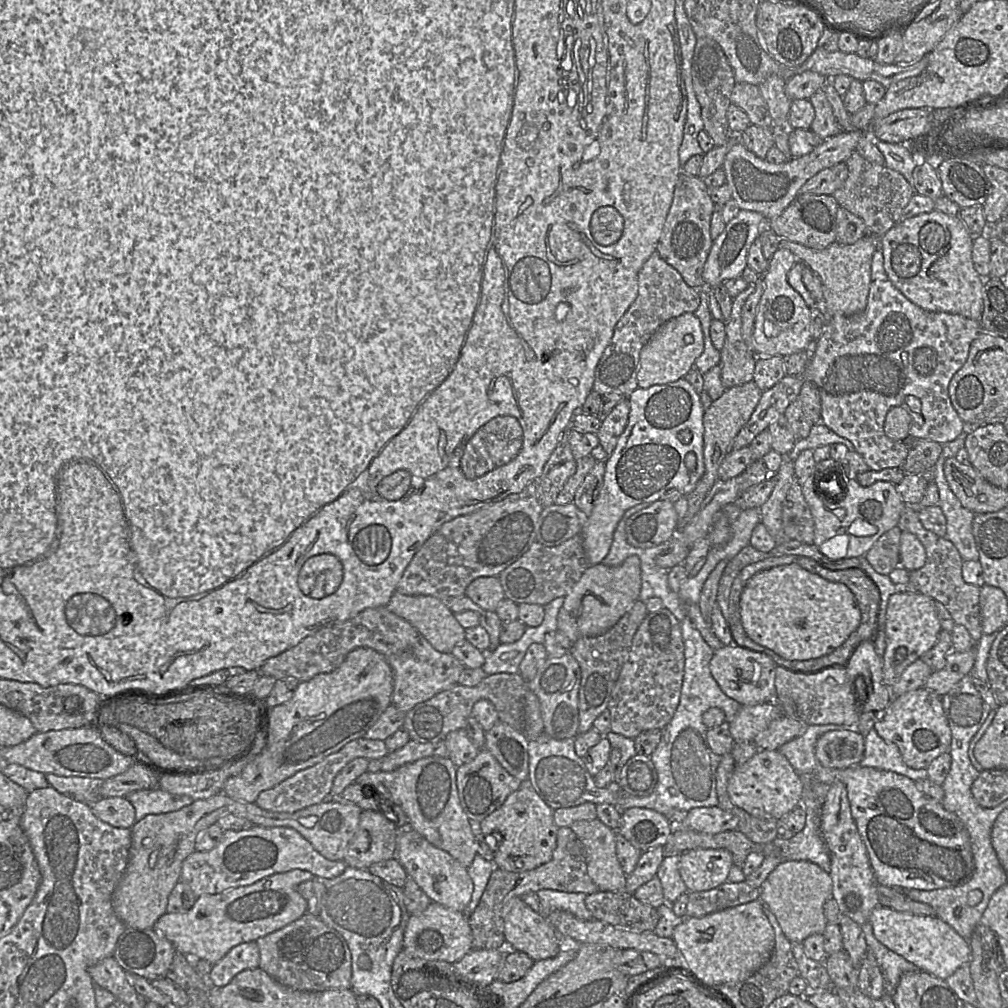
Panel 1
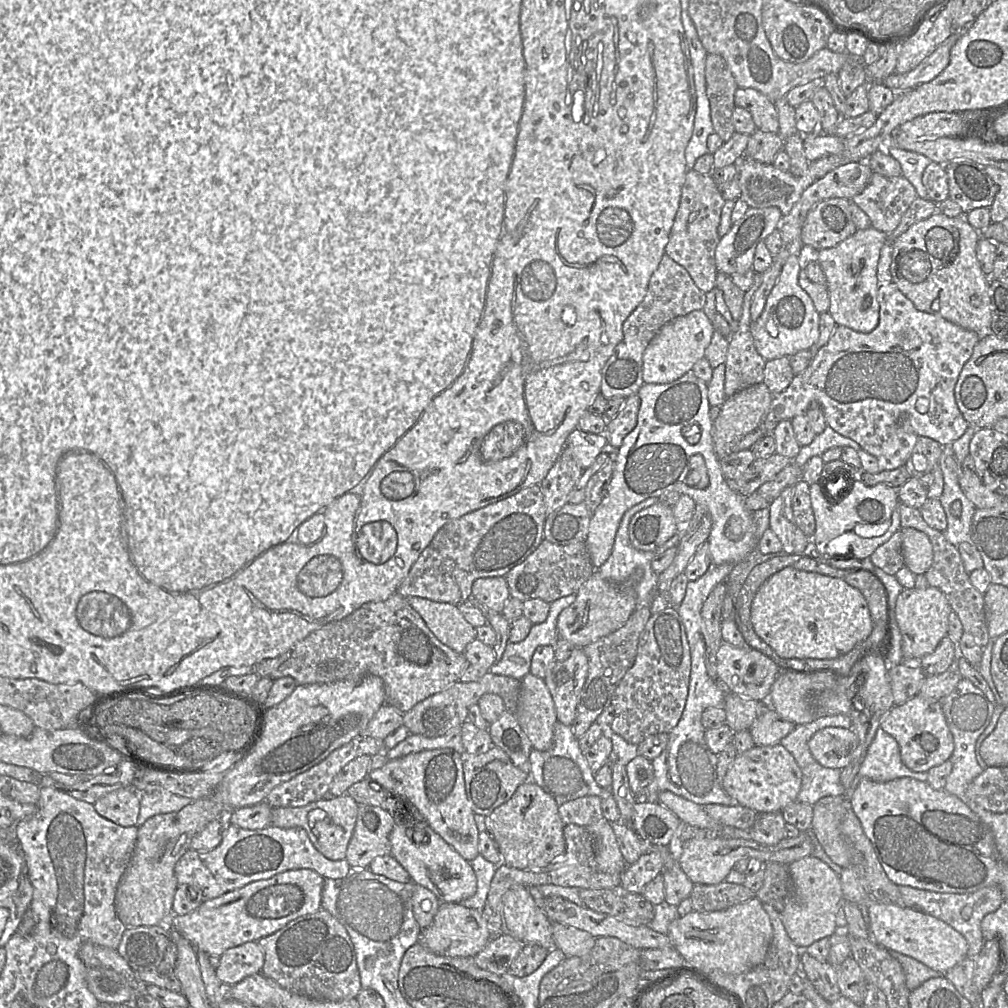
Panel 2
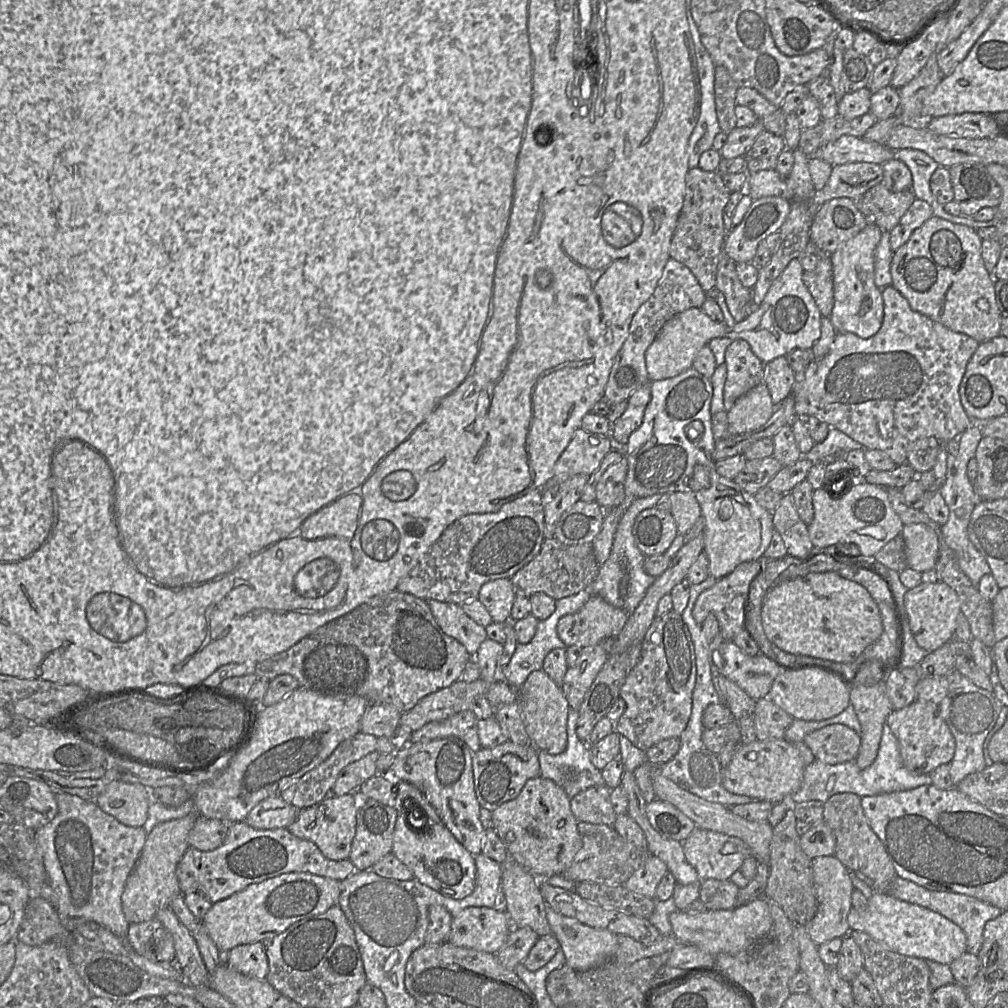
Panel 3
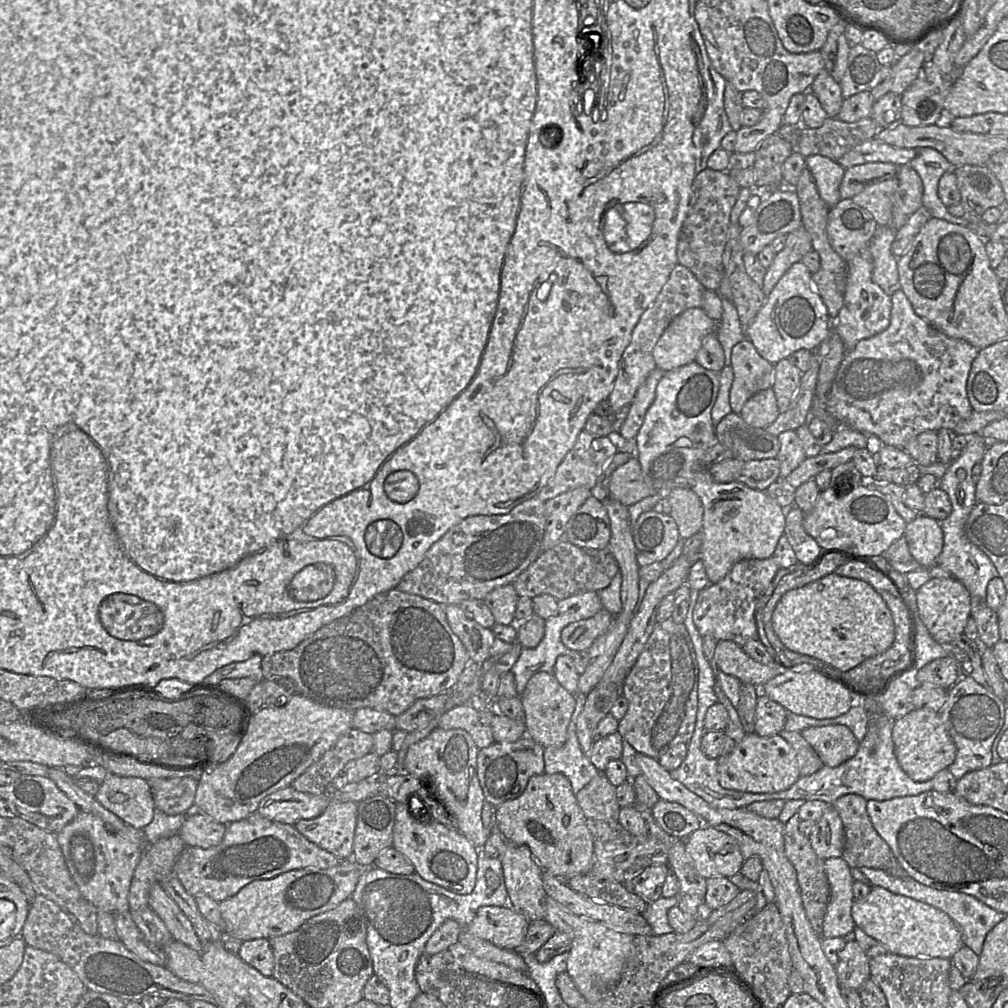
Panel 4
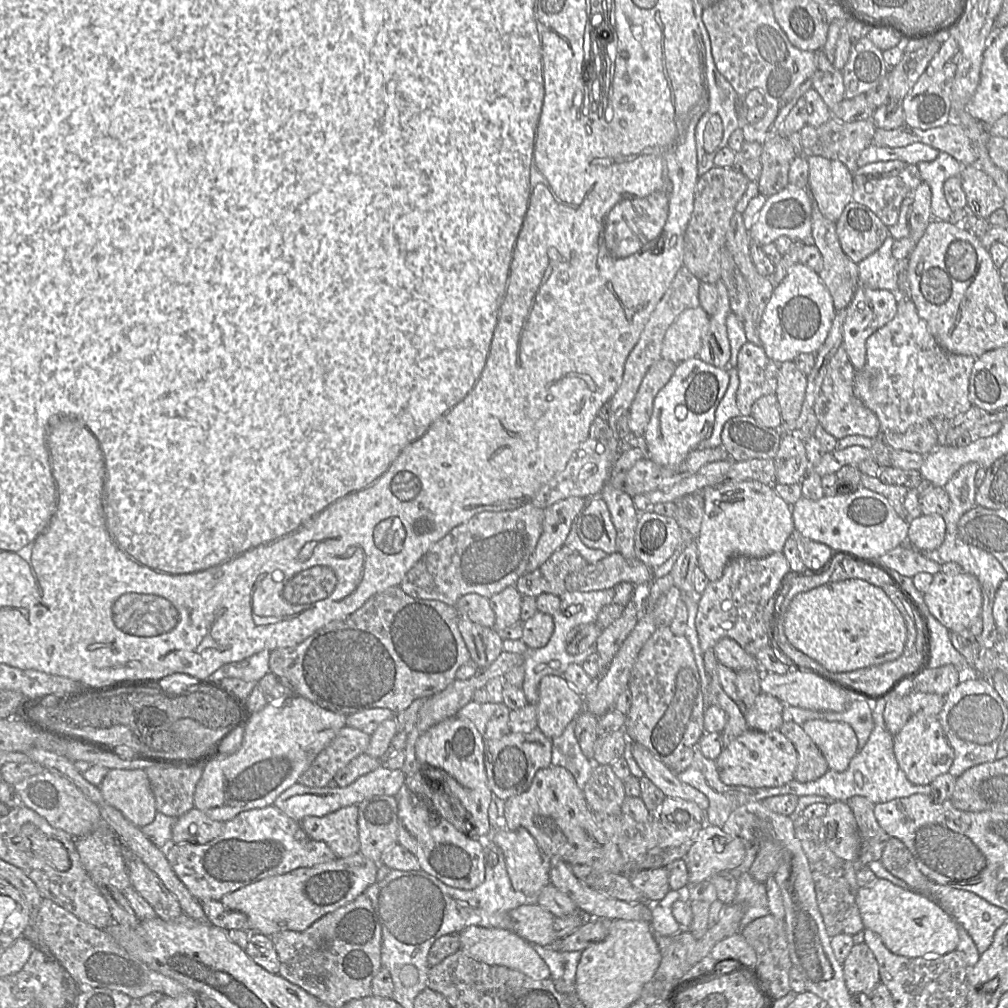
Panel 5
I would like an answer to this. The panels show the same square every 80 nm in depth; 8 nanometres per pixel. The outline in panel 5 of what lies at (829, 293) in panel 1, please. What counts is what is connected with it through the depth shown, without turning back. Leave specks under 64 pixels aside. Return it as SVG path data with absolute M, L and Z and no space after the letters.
M859 285L855 291L845 309L842 346L856 371L862 369L866 363L866 340L893 319L897 311L897 301L898 294L888 290L870 289Z

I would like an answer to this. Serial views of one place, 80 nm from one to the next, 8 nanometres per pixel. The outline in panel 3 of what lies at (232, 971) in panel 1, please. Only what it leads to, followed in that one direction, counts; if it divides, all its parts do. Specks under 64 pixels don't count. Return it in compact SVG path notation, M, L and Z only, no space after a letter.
M263 941L231 949L223 962L232 970L249 977L265 979L268 974L268 958Z

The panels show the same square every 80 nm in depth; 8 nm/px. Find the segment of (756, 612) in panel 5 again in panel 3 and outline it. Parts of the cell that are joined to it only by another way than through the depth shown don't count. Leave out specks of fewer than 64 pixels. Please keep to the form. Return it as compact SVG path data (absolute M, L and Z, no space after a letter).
M762 559L741 563L730 574L717 580L711 588L703 591L698 596L692 611L697 624L703 624L705 618L713 614L718 620L724 641L732 641L738 633L745 629L745 606L749 587L753 579L761 572L764 563Z

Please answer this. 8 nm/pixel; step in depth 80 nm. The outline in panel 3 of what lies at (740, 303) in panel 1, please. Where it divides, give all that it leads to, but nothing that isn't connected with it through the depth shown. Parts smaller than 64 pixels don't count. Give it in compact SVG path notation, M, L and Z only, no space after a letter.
M735 339L725 352L727 378L724 385L724 410L728 411L735 401L754 387L764 384L766 362L761 360L744 339Z

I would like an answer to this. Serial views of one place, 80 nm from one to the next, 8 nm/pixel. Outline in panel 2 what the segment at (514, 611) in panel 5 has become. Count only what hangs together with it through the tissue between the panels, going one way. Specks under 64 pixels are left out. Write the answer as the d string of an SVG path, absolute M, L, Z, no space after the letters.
M505 577L478 578L472 585L471 597L488 610L501 613L510 598Z

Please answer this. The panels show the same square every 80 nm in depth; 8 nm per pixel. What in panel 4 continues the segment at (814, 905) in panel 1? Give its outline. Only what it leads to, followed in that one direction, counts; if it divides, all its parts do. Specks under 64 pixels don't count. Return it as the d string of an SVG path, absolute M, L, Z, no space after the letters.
M838 857L824 859L824 869L830 887L830 897L820 937L844 937L856 927L851 915L854 902L851 868L842 857Z

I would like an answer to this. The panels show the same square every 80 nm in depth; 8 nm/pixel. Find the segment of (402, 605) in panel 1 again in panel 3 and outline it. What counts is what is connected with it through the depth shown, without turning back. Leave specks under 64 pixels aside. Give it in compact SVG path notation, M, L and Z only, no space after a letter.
M425 600L441 630L456 639L473 658L481 643L487 639L486 629L468 617L460 604Z

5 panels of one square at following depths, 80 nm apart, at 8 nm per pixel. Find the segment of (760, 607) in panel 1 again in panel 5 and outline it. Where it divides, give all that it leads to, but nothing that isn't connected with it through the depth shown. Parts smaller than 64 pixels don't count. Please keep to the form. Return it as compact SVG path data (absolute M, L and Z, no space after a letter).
M862 579L828 582L799 593L784 615L784 633L791 645L820 663L825 669L850 672L899 658L907 639L905 620L885 591Z

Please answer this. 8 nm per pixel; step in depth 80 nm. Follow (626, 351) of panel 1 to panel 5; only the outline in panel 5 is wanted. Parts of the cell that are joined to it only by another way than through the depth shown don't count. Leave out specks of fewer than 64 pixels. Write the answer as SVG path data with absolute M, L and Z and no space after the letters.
M682 266L676 273L669 288L651 313L637 344L629 353L625 366L622 381L610 399L609 404L616 418L616 422L629 412L631 404L637 394L641 382L649 371L650 367L661 358L661 349L665 334L675 319L684 311L700 306L699 288L701 281L694 276L686 267Z

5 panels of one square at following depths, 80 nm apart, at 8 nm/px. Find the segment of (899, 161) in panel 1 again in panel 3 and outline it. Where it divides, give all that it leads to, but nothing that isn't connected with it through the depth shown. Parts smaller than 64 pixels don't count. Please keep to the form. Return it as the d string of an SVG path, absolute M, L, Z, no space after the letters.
M906 148L894 152L895 158L904 162L911 171L912 191L915 197L930 204L935 216L952 223L966 225L974 230L996 226L1003 221L998 218L997 210L995 217L990 221L976 221L972 216L967 216L964 213L961 216L954 216L947 213L943 205L937 201L930 188L930 178L940 165L932 157L921 150Z

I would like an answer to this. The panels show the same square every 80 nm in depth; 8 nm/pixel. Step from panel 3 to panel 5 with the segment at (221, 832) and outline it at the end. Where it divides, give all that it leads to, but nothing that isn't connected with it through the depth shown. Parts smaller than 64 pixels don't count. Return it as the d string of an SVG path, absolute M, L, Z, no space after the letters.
M193 807L176 820L172 828L172 842L207 844L221 834L224 823L210 819Z

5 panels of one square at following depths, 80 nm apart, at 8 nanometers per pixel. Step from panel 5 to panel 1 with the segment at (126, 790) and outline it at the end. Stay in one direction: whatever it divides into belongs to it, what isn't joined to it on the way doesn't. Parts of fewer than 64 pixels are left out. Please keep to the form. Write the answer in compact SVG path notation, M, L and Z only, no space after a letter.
M106 797L91 805L92 813L101 821L117 828L135 824L135 808L126 797Z

